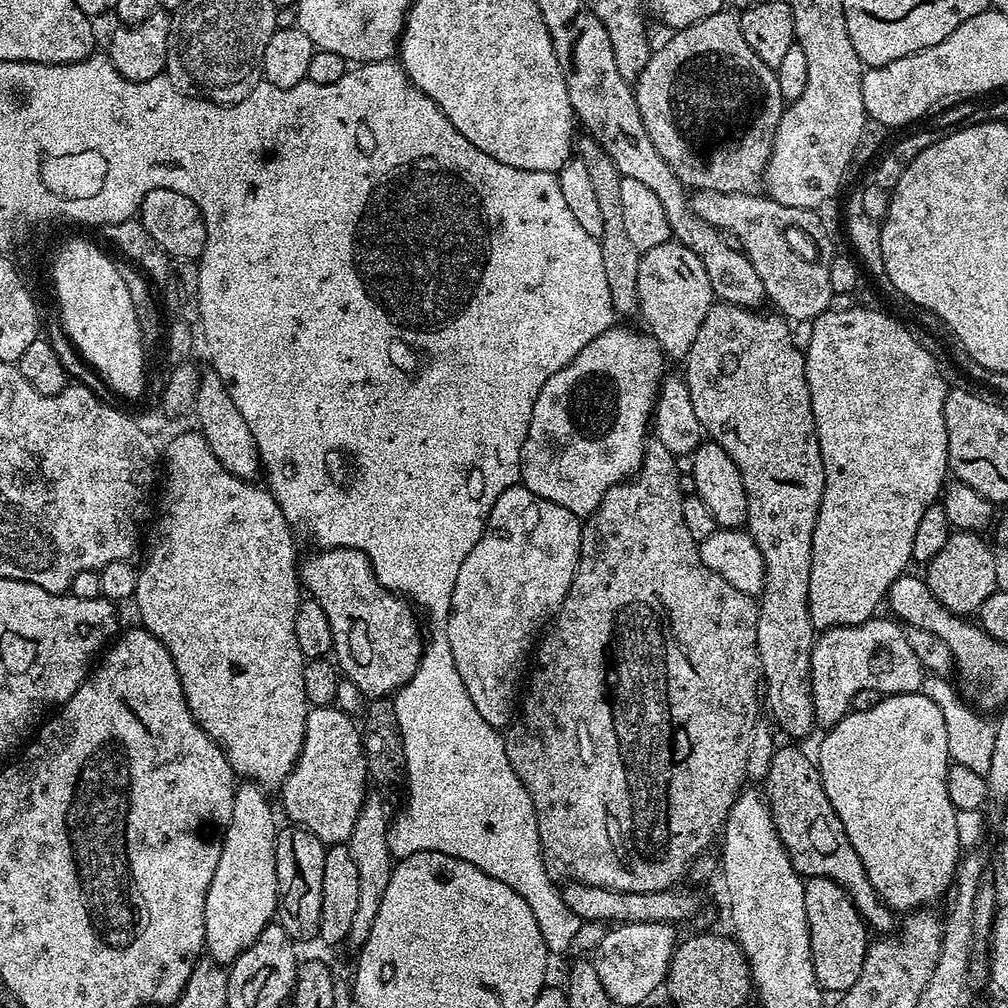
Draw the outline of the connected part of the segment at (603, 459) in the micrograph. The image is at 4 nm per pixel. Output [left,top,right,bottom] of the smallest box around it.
[520,326,666,518]

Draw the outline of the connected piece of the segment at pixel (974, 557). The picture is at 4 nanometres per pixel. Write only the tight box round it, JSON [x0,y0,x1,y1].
[926,531,997,618]

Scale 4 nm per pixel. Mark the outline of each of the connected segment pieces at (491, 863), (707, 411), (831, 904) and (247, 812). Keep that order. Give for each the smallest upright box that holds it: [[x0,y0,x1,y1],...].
[[388,634,581,953],[683,303,824,742],[804,877,870,993],[204,782,278,966]]

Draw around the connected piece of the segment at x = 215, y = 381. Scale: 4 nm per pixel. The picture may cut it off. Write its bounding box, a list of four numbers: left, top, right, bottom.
[194,370,262,481]

